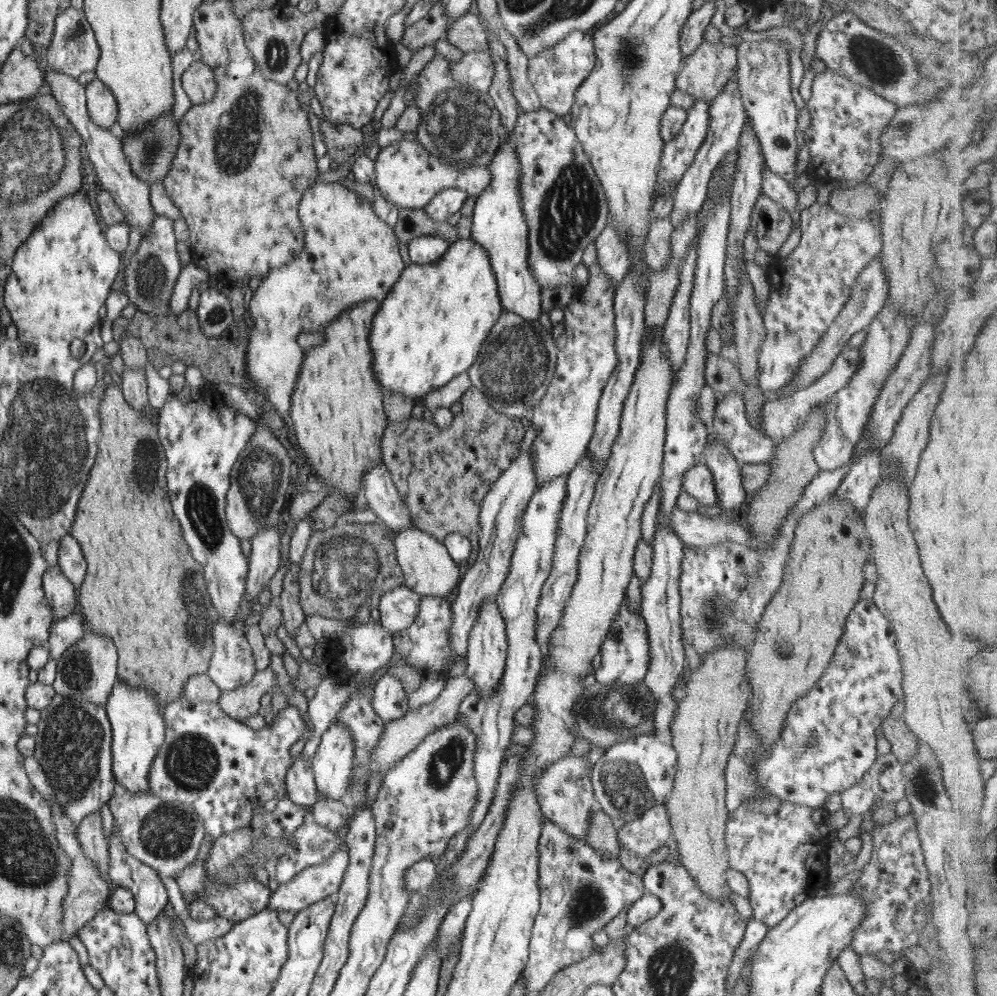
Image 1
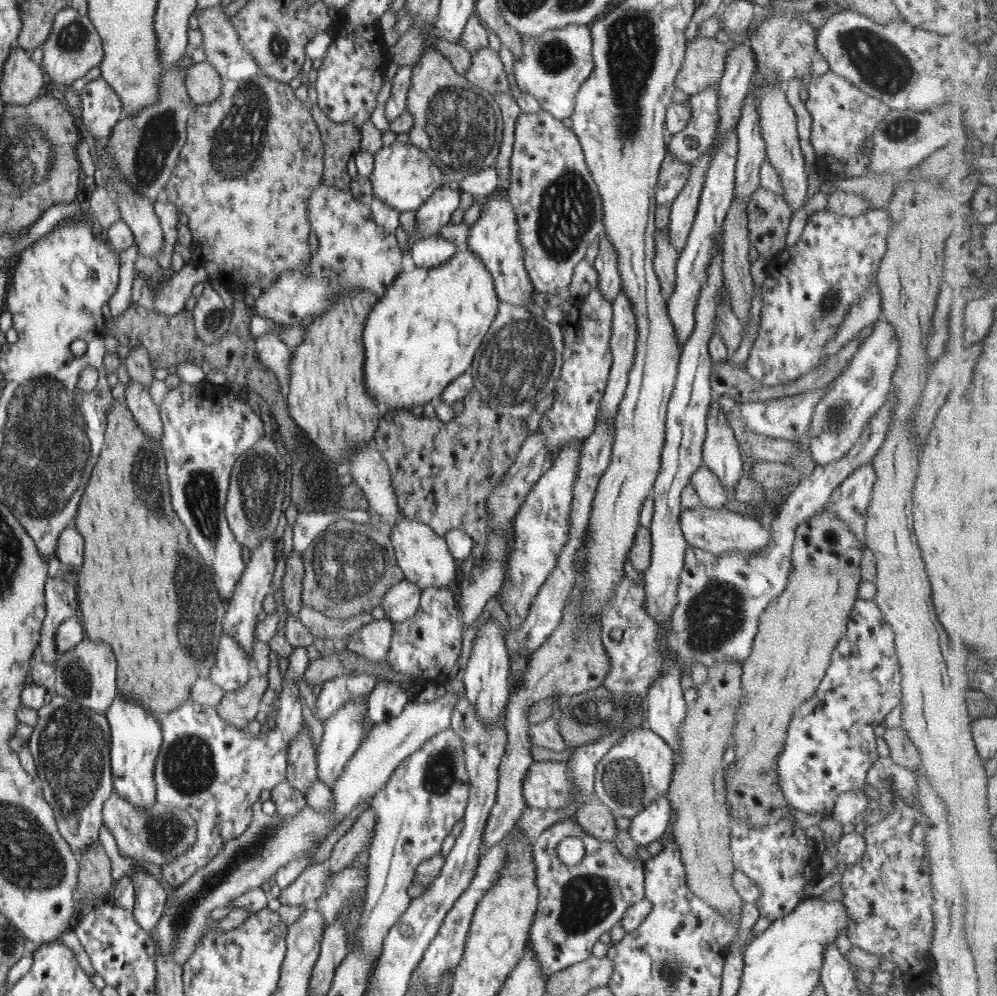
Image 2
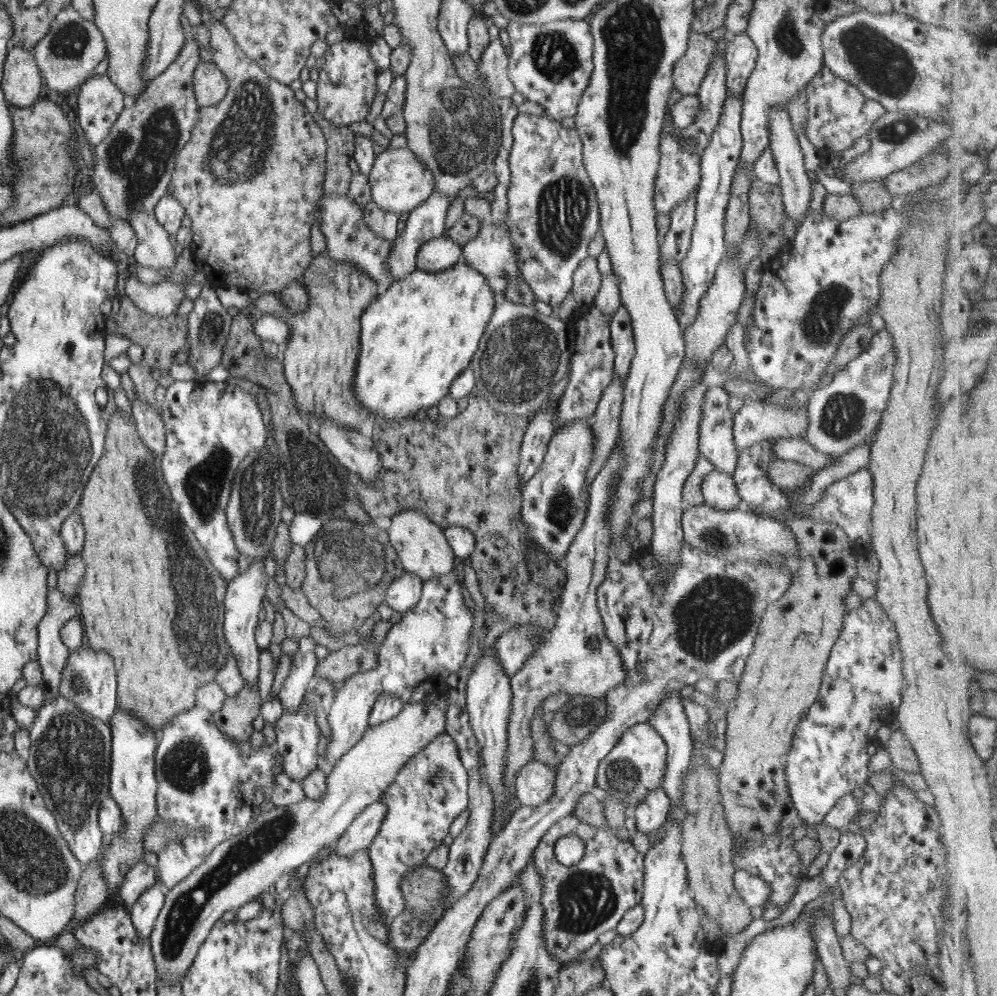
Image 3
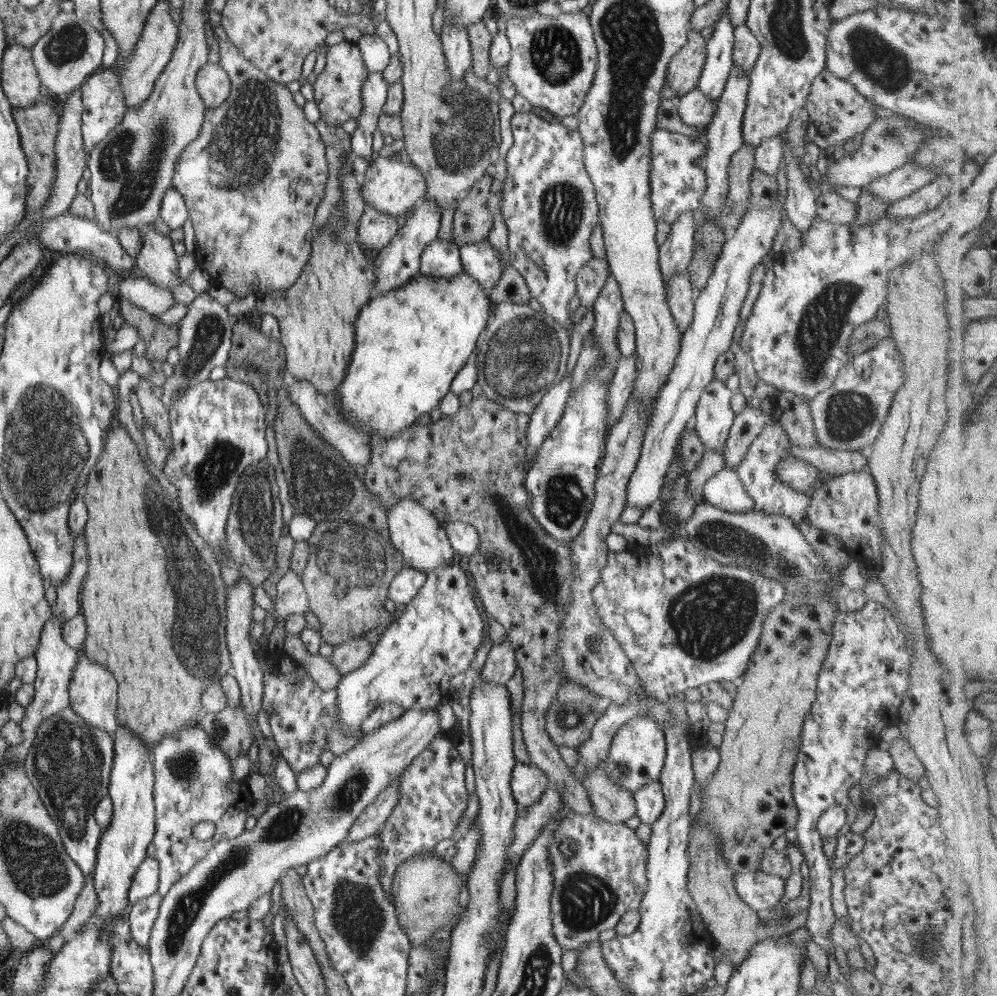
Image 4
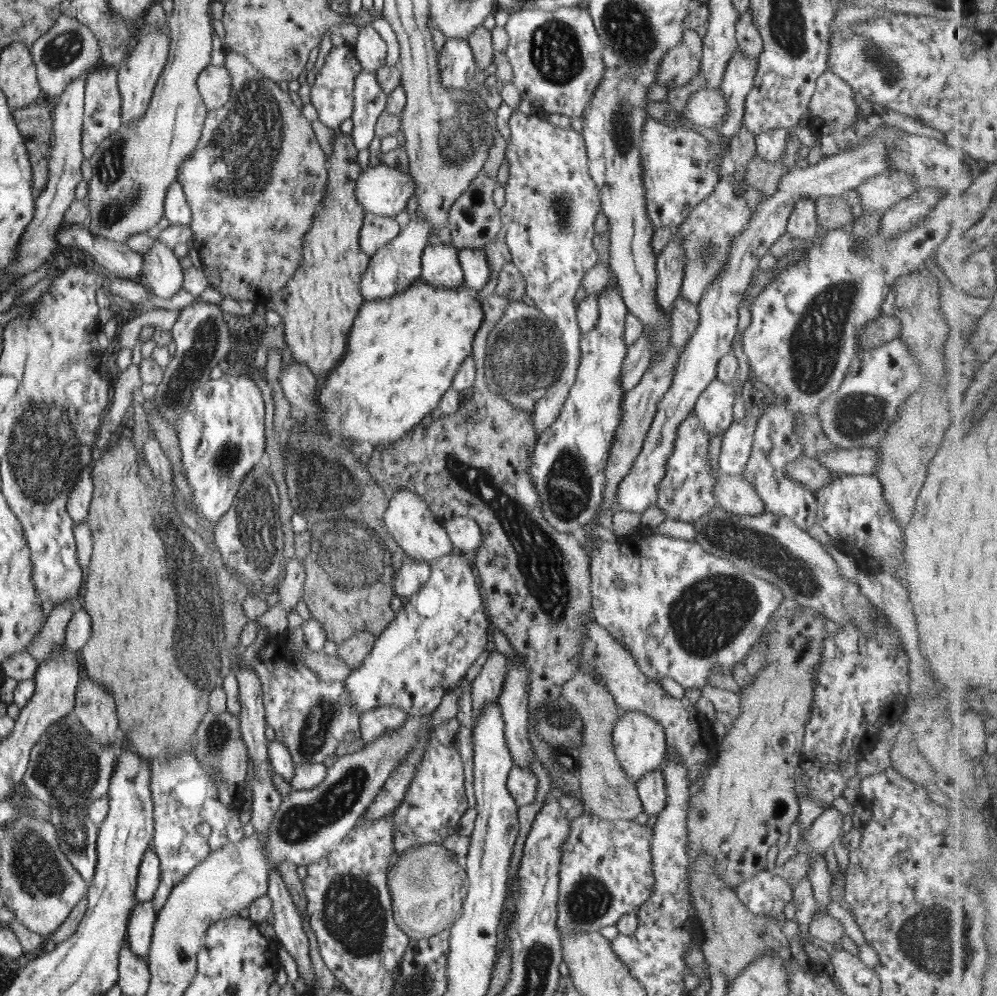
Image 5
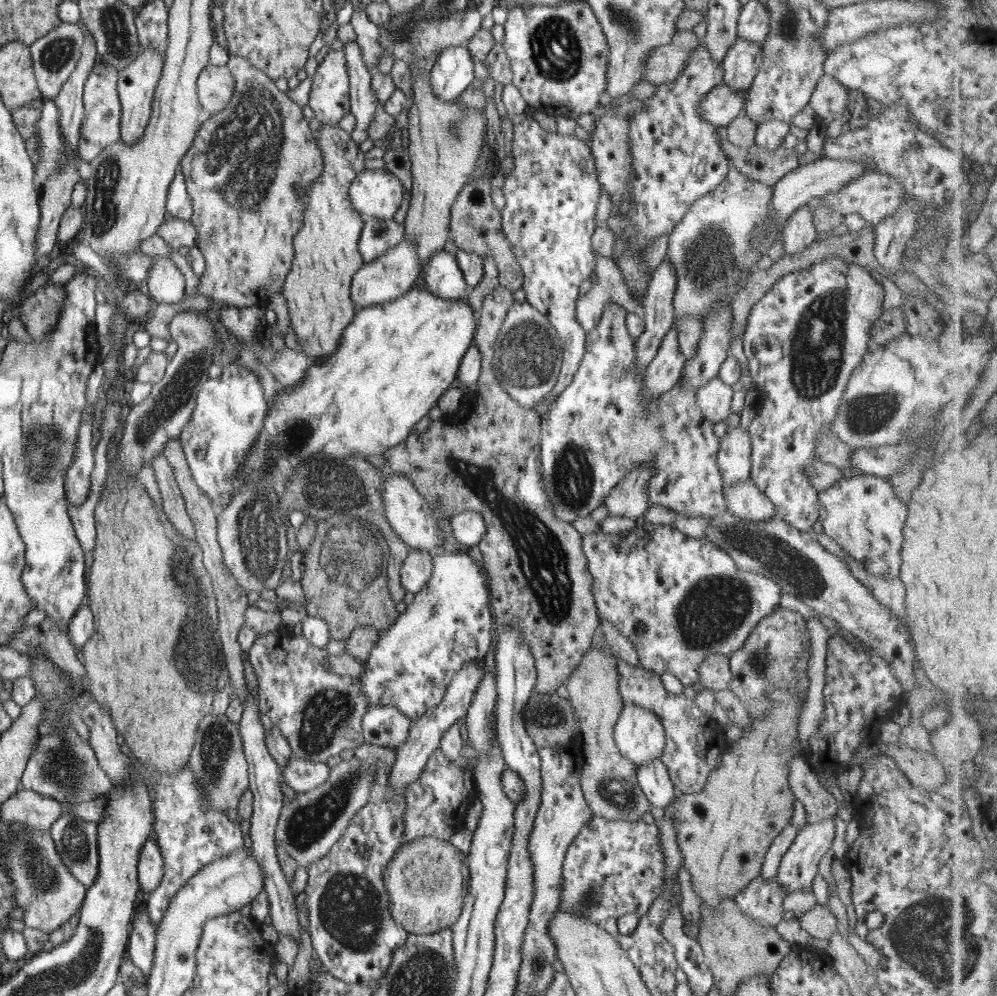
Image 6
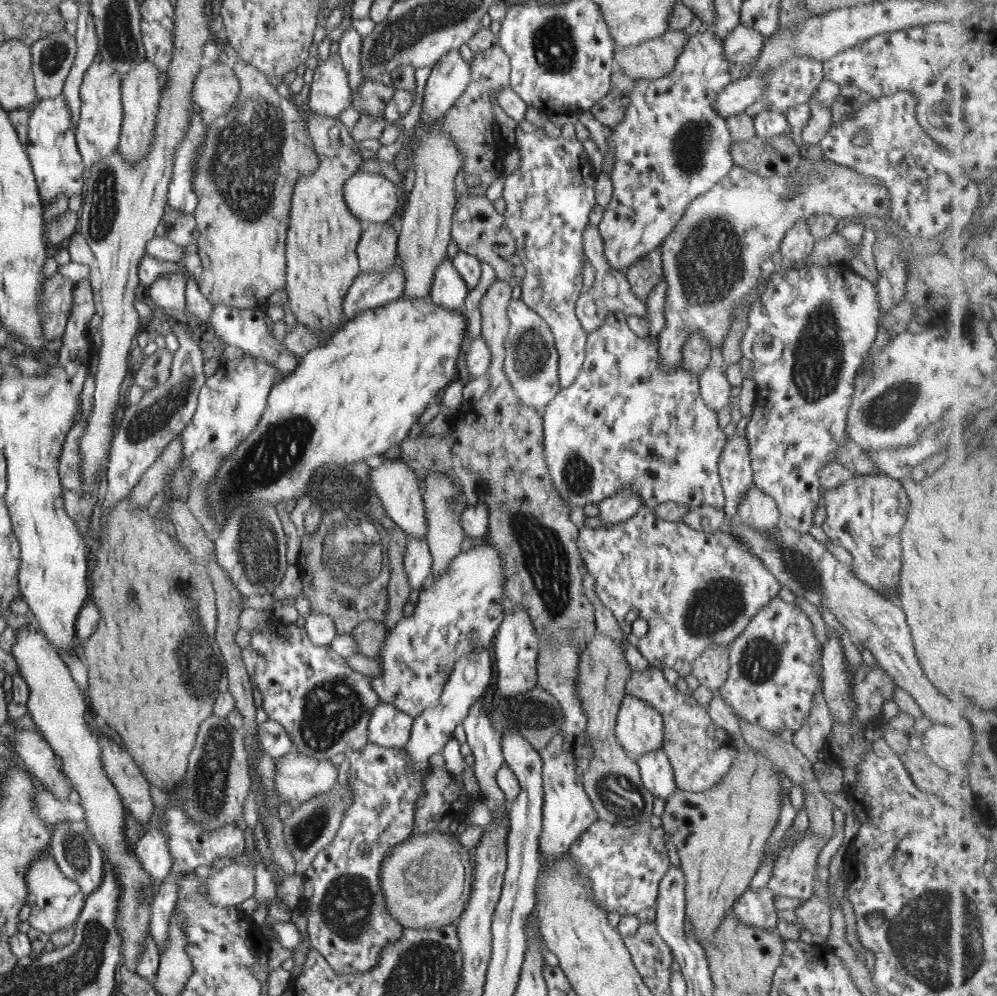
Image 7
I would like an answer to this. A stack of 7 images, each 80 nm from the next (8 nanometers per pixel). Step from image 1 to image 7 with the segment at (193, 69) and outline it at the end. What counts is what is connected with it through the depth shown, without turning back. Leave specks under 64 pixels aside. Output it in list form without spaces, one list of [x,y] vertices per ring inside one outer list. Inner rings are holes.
[[[206,63],[199,70],[193,84],[193,100],[202,110],[210,110],[214,116],[224,116],[235,105],[241,92],[241,84],[236,76],[232,64],[228,63]]]

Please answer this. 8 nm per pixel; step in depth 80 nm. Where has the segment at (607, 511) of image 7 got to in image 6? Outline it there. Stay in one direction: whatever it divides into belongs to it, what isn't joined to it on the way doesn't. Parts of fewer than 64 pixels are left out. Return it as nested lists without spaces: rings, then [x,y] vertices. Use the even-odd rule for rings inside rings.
[[[646,463],[632,469],[604,499],[603,504],[609,516],[624,516],[637,520],[645,515],[650,507],[647,484],[652,476],[654,463]]]

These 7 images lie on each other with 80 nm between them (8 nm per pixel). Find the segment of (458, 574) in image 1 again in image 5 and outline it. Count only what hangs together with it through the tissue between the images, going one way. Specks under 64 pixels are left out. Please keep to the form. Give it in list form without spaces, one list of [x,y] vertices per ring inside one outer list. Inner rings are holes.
[[[400,489],[388,499],[388,508],[383,519],[390,534],[403,548],[406,555],[430,565],[433,560],[451,554],[453,544],[448,538],[445,525],[428,508],[422,496],[408,489]]]

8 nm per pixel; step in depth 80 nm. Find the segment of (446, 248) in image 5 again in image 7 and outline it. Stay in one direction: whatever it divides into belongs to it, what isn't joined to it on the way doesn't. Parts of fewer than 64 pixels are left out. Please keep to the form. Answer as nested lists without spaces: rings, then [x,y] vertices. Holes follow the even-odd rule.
[[[446,257],[434,273],[433,285],[430,292],[431,301],[440,308],[462,311],[469,288],[456,272],[450,258]]]

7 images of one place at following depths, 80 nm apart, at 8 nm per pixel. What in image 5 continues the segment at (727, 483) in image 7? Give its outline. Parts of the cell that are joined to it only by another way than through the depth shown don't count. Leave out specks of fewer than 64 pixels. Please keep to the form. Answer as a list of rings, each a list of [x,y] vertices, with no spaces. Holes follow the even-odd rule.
[[[742,416],[723,432],[718,464],[719,473],[726,475],[742,475],[751,453],[754,440],[754,429],[758,424],[758,416]]]

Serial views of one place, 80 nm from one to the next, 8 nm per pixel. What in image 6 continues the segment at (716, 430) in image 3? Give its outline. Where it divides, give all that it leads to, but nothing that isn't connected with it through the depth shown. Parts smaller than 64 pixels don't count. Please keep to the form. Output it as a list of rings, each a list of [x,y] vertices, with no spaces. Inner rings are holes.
[[[714,376],[714,379],[706,381],[696,393],[698,410],[714,426],[732,414],[733,394],[732,385],[726,384],[718,376]]]

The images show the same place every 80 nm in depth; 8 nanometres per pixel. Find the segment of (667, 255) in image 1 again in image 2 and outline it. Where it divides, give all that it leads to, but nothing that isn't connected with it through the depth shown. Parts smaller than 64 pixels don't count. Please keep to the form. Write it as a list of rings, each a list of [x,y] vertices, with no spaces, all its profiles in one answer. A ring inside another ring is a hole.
[[[668,228],[655,232],[654,272],[657,274],[661,292],[666,299],[672,296],[676,284],[676,265],[680,253],[671,246]]]

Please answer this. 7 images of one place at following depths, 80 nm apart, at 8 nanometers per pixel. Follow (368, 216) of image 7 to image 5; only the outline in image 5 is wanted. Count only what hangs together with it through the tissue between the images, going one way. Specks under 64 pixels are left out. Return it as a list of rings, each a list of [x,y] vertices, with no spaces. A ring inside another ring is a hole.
[[[382,162],[363,170],[355,186],[355,197],[363,211],[378,216],[396,217],[403,209],[411,208],[414,194],[411,174]]]

